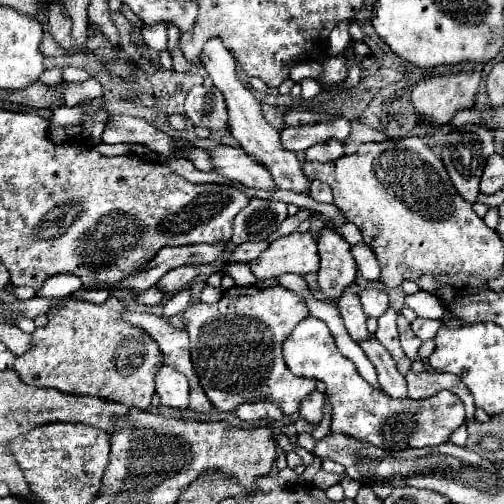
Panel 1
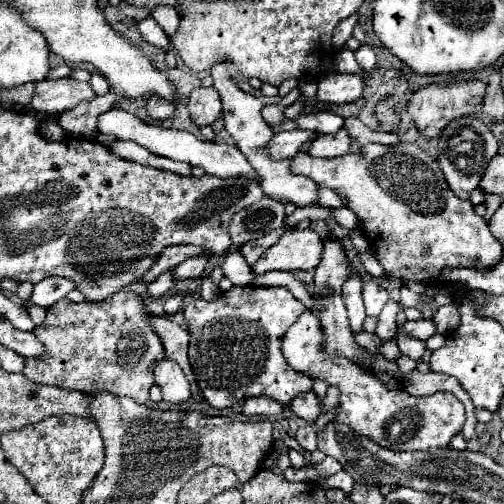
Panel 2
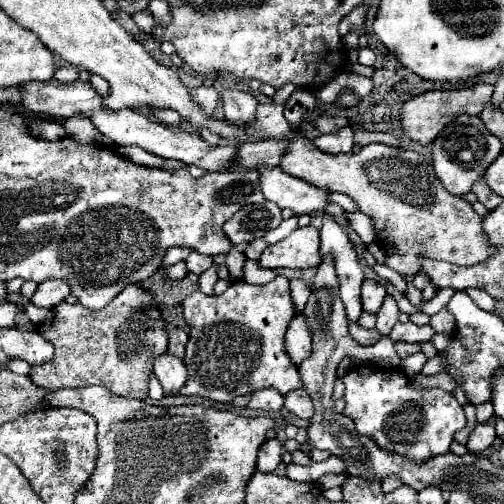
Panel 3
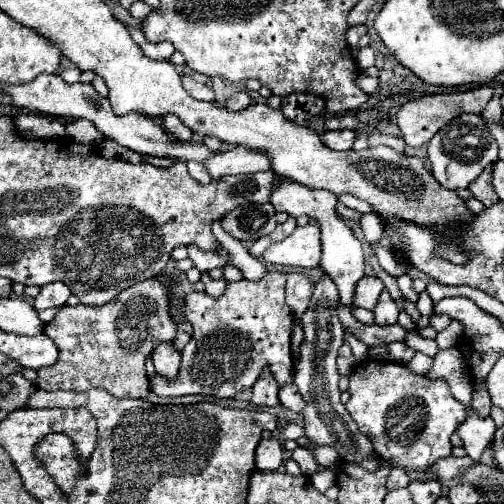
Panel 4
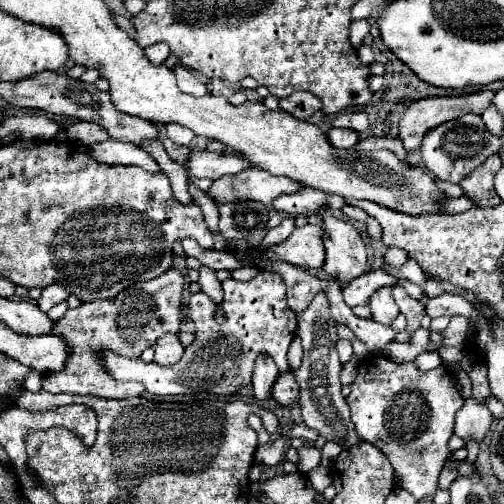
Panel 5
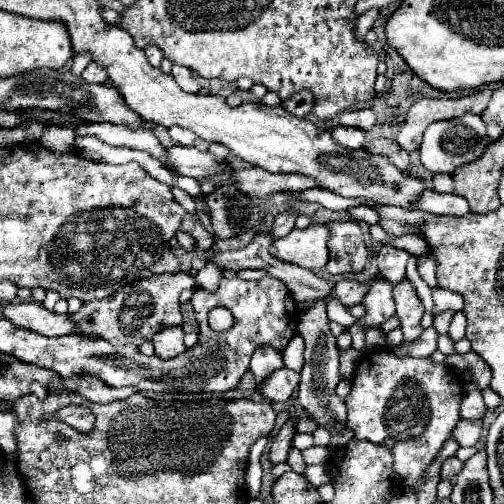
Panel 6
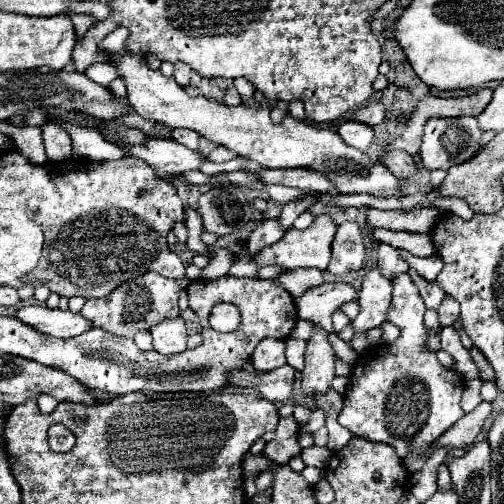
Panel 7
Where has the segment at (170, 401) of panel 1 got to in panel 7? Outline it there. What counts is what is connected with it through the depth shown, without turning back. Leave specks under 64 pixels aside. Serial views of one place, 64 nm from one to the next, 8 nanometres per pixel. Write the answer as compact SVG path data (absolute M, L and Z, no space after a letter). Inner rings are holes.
M182 316L178 320L164 320L152 328L152 338L154 338L154 350L166 356L180 354L186 350L186 322Z

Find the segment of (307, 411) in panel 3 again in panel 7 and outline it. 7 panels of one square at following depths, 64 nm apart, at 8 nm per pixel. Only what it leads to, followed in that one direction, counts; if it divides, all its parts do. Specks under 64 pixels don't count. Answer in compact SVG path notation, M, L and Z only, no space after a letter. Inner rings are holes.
M280 366L272 372L258 374L256 390L260 396L272 402L284 402L292 394L292 382L294 382L294 368L292 366Z

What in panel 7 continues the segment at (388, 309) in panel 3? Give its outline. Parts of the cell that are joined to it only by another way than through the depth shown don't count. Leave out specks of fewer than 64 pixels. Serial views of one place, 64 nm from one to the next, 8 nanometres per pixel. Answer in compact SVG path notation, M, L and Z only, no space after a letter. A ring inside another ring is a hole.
M372 266L368 274L362 280L362 288L358 292L358 304L360 314L352 320L352 326L356 328L356 334L350 342L354 350L361 354L368 349L368 342L364 338L364 330L376 328L384 322L384 314L390 306L392 296L392 284L388 278L384 278L378 270L378 266Z

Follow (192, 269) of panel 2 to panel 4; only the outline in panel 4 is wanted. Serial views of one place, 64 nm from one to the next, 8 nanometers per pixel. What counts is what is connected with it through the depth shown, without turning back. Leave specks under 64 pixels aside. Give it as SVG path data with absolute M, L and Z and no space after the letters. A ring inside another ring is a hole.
M188 246L188 258L194 262L194 266L200 272L204 272L204 270L208 272L208 270L214 270L214 268L224 268L228 264L224 254L200 252L200 248L196 248L196 246Z

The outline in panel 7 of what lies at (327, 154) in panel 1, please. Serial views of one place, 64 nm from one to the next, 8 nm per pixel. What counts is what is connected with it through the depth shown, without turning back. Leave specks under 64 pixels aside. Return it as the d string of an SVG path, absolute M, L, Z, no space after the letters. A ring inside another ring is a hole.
M356 120L342 122L340 128L338 128L338 134L348 146L358 148L362 152L368 152L376 144L374 128L370 124L362 124L362 122L356 122Z

